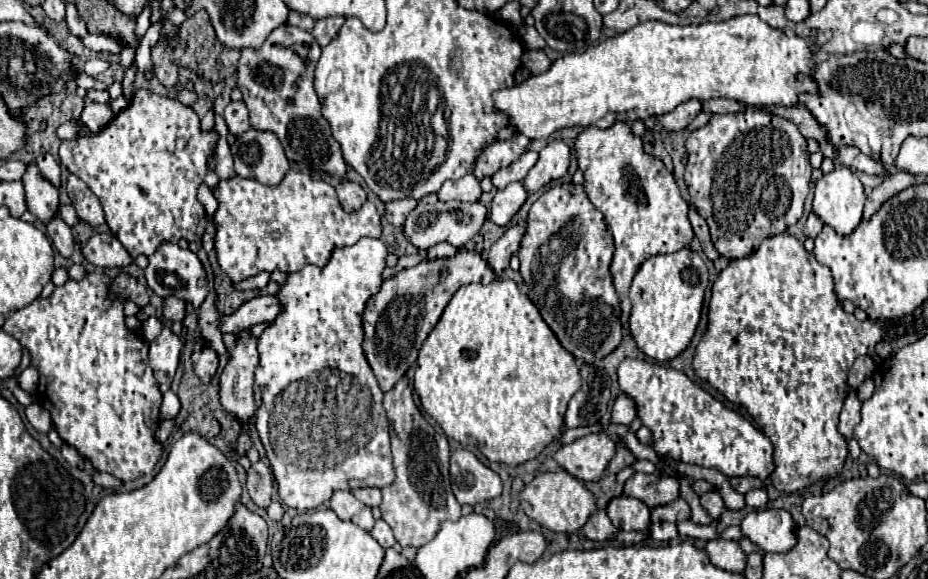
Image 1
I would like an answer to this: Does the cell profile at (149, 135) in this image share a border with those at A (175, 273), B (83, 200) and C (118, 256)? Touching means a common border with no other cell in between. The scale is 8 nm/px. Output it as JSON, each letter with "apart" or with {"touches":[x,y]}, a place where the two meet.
{"A":{"touches":[160,244]},"B":{"touches":[92,193]},"C":{"touches":[122,245]}}

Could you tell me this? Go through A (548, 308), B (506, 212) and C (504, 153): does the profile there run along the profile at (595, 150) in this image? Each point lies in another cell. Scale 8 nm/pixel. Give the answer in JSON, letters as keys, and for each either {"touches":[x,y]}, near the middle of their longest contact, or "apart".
{"A":{"touches":[614,248]},"B":"apart","C":"apart"}

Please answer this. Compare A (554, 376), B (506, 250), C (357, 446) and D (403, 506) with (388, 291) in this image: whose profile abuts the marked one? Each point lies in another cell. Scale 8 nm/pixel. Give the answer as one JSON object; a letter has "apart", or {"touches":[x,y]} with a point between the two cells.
{"A":{"touches":[446,306]},"B":{"touches":[491,265]},"C":{"touches":[363,339]},"D":{"touches":[395,383]}}

